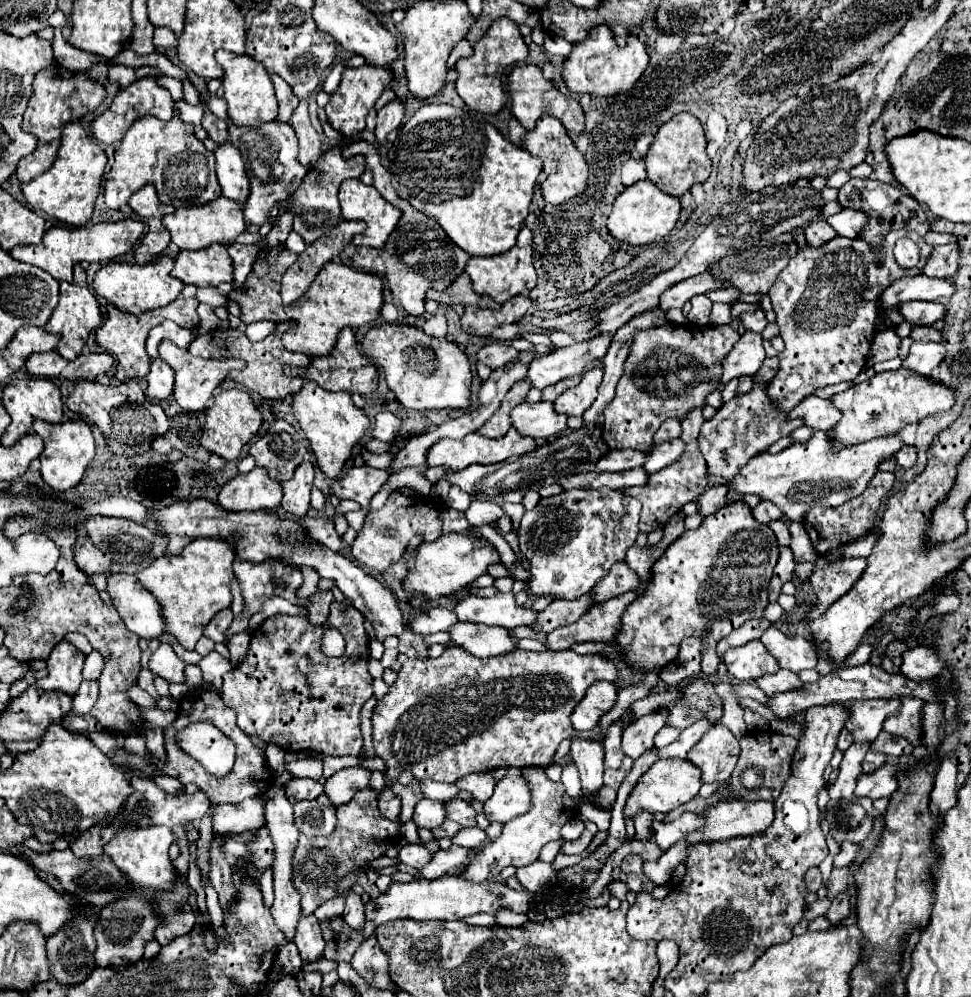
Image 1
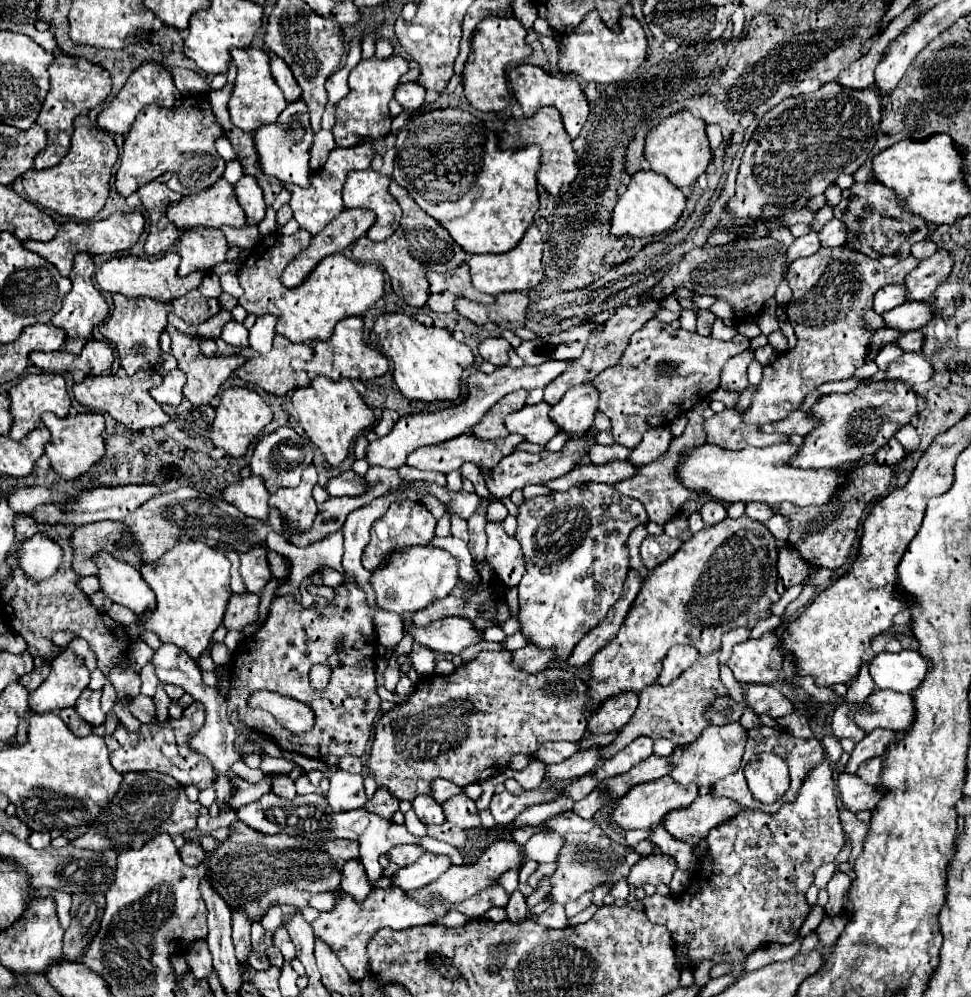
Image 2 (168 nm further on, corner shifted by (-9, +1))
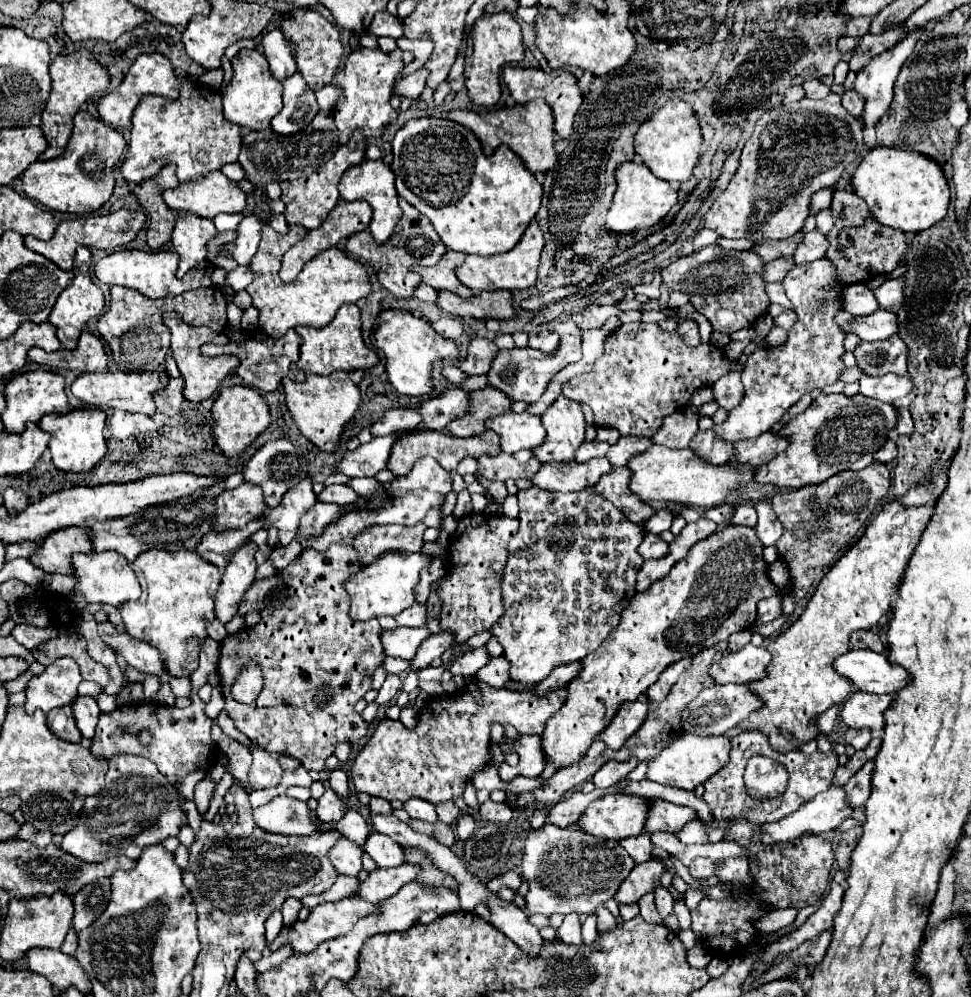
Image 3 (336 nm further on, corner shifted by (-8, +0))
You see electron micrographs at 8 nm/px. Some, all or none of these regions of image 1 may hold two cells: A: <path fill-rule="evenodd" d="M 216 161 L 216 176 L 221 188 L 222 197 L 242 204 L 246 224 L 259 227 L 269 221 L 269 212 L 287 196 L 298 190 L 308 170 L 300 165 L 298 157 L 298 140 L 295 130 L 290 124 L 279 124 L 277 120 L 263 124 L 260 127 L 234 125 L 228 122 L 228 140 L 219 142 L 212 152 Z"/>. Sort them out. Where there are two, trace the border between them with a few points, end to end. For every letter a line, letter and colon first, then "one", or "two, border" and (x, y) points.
A: two, border (227, 140), (240, 152), (244, 163), (244, 171), (249, 181), (249, 192), (243, 204)

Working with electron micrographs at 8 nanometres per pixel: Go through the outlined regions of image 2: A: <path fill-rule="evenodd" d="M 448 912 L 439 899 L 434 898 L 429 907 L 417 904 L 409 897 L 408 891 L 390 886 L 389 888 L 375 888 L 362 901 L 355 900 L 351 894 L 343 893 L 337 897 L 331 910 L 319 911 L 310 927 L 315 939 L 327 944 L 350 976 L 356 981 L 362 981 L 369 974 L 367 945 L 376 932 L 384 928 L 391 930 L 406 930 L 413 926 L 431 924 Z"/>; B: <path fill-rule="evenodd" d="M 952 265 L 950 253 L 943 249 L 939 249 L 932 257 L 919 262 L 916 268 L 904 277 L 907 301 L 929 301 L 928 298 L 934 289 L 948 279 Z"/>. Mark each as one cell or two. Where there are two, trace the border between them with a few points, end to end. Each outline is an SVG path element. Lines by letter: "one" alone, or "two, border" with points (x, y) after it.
A: one
B: one

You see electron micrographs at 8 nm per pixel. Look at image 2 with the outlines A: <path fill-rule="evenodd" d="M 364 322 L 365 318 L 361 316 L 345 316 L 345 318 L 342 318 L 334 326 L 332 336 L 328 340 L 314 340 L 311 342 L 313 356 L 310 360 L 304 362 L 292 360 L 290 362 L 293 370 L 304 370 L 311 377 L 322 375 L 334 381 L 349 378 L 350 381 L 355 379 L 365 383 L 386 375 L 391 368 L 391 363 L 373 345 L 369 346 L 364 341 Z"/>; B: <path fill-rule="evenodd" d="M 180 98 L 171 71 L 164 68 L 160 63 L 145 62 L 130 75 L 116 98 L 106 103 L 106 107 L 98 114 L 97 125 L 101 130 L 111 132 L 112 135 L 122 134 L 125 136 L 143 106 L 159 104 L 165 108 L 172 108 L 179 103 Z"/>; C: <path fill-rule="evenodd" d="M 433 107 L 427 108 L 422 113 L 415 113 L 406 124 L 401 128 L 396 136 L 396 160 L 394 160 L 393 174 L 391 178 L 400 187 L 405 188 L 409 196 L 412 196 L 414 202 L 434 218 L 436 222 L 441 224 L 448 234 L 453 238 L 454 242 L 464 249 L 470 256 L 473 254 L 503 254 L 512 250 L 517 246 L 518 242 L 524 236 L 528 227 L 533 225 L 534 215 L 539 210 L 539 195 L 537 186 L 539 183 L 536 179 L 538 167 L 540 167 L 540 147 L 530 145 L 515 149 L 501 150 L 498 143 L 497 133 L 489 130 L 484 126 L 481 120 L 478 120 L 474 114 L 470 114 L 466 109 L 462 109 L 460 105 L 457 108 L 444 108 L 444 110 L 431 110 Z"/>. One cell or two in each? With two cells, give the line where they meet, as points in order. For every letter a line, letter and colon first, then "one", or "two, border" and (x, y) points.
A: one
B: one
C: one

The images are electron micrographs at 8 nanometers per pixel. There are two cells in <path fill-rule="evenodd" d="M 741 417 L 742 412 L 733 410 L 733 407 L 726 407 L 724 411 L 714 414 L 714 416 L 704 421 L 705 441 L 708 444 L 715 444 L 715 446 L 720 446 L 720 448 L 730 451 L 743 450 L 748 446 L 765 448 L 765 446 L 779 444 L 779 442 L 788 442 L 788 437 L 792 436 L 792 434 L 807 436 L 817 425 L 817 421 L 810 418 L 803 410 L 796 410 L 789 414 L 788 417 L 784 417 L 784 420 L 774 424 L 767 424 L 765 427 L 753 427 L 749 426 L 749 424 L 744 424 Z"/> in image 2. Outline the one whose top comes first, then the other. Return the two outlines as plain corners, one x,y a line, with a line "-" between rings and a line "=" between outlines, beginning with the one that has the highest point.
726,407
704,421
705,441
730,451
743,450
748,446
765,448
779,442
788,442
788,437
765,433
759,427
749,426
741,420
742,412
=
796,410
784,417
784,420
775,422
774,424
767,424
765,427
759,427
759,430
765,433
775,433
775,435
784,435
787,437
792,434
798,436
807,436
812,429
816,428
817,421
810,418
803,410

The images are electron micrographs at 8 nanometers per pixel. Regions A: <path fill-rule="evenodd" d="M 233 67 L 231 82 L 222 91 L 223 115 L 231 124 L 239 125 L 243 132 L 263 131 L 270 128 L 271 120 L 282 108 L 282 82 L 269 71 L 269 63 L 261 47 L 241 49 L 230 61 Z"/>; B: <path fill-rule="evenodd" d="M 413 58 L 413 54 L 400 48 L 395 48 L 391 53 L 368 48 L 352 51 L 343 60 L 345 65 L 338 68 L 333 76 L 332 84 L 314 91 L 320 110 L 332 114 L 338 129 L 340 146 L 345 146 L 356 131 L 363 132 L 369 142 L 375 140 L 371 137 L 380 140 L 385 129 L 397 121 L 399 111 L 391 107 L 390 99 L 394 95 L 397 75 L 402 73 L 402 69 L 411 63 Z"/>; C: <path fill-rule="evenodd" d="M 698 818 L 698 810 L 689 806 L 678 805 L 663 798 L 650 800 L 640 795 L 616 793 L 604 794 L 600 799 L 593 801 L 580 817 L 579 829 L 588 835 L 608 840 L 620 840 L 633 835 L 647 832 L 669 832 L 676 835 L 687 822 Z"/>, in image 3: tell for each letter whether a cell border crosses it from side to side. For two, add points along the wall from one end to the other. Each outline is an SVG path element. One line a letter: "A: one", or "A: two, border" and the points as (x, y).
A: one
B: two, border (332, 84), (337, 84), (342, 89), (342, 92), (332, 106), (331, 111)
C: two, border (650, 800), (643, 826), (644, 830)

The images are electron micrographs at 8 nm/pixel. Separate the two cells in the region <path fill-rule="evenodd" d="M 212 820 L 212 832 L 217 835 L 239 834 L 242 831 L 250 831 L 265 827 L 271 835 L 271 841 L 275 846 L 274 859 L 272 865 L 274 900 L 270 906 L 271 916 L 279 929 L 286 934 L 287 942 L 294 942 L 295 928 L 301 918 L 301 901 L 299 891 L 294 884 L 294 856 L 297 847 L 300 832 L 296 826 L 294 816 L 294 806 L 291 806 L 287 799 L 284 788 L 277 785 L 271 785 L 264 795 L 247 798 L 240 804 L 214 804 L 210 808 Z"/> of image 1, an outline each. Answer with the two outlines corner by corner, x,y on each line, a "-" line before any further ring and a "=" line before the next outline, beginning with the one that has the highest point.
271,785
263,796
266,798
264,804
264,827
267,828
269,835
271,835
271,841
275,846
275,861
272,865
274,900
272,906
270,906
271,916
273,916
279,929
286,934
287,942
294,942
295,928
302,915
300,894
294,884
294,856
300,832
296,826
294,806
291,806
283,787
=
264,796
251,797
240,804
214,804
210,808
212,832
239,834
264,827

